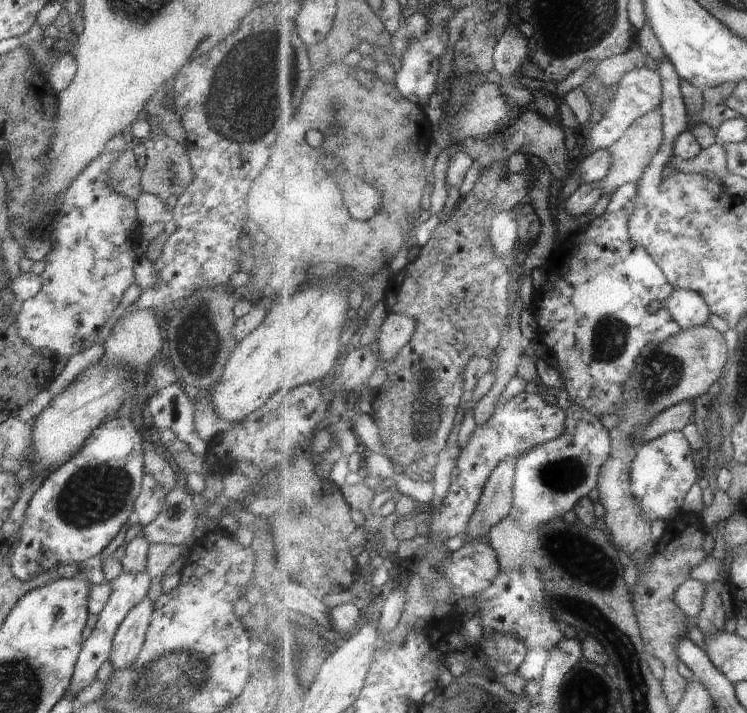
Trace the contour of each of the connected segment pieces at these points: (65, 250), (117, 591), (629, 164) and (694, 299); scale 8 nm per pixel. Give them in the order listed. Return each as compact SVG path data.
M106 151L98 155L71 182L65 190L60 208L60 220L52 232L52 247L44 258L46 266L39 275L42 290L31 299L22 301L16 307L15 323L17 333L34 348L47 348L57 358L68 359L72 355L90 348L98 336L98 332L108 322L110 314L116 310L122 294L135 282L134 261L139 257L133 249L141 238L140 222L136 218L135 202L117 193L109 187L107 178L110 167L117 161L122 151Z
M122 573L118 578L110 582L111 595L109 596L106 606L99 614L96 625L91 630L91 635L83 640L83 645L78 655L75 669L73 670L72 678L69 682L69 692L74 695L86 686L90 686L96 679L96 673L100 670L100 666L109 659L113 638L120 626L120 623L126 618L126 615L136 606L141 600L147 597L148 589L150 588L151 576L146 573Z
M658 107L656 110L635 120L628 132L609 148L613 154L613 165L609 175L602 181L605 193L614 194L616 190L620 190L628 182L637 183L648 170L650 164L653 163L656 155L662 150L664 143L665 116L662 108Z
M676 289L673 297L666 302L666 306L670 312L673 312L674 318L683 329L710 324L713 310L699 292L690 289Z

